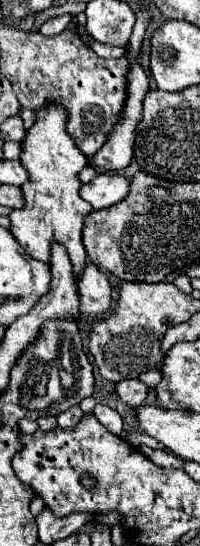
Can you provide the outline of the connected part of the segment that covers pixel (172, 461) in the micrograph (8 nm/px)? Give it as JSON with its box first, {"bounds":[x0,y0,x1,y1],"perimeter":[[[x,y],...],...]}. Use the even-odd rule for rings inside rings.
{"bounds":[138,447,184,467],"perimeter":[[[138,447],[150,461],[154,461],[158,467],[182,467],[184,461],[180,457],[174,457],[172,453],[168,451],[156,451],[156,449],[150,449],[150,447]]]}

